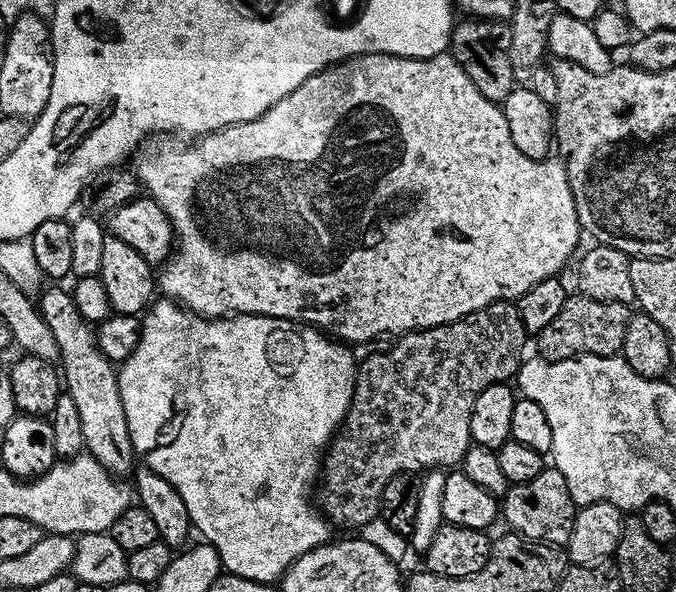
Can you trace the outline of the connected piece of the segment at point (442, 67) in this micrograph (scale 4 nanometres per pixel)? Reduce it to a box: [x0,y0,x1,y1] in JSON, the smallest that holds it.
[134,52,582,342]

